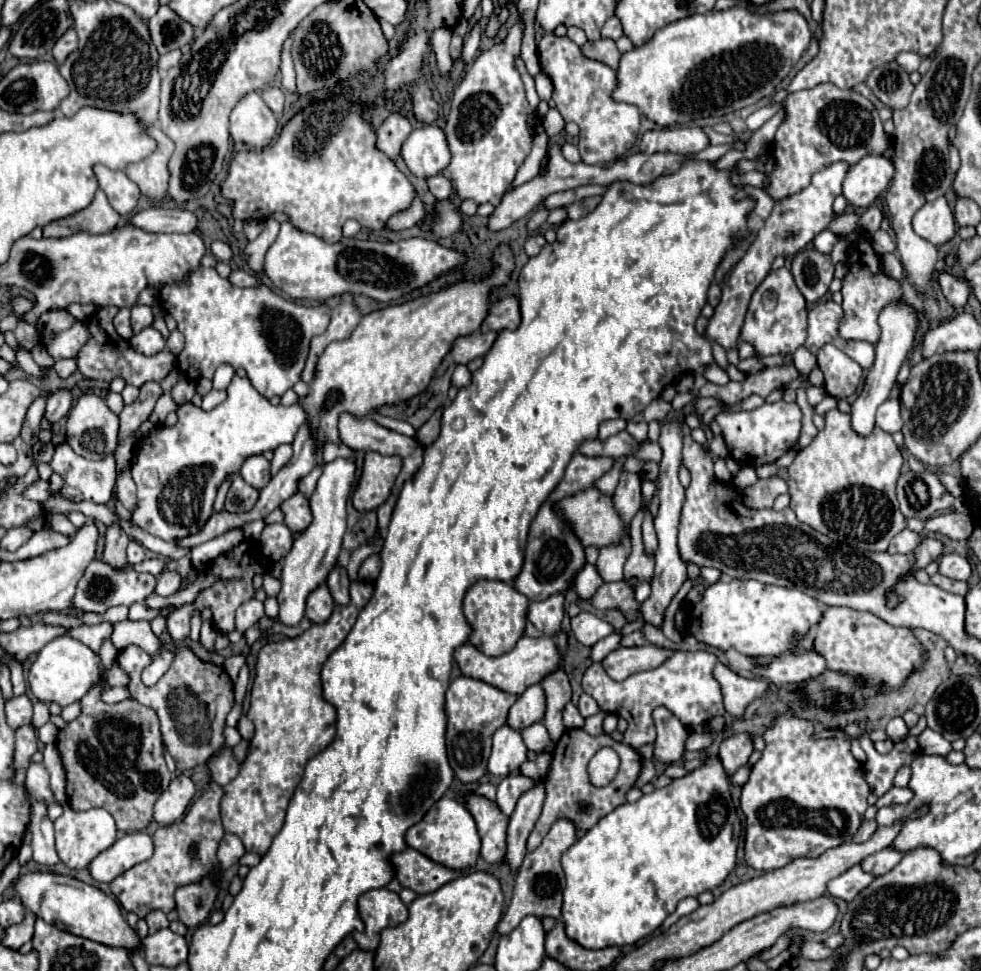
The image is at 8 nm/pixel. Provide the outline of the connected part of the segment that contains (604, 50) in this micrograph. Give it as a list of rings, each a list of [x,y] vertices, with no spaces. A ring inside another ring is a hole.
[[[598,39],[598,41],[588,41],[582,45],[582,55],[594,61],[600,61],[612,69],[618,69],[620,61],[620,51],[616,49],[616,43],[612,39]]]

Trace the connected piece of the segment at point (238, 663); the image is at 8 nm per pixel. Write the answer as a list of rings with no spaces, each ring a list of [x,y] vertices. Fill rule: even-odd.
[[[242,654],[233,655],[227,658],[223,667],[228,673],[232,681],[235,681],[238,677],[240,667],[246,663],[246,656]]]

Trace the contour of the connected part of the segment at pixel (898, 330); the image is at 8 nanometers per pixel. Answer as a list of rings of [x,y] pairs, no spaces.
[[[904,299],[902,301],[892,301],[890,305],[886,305],[878,317],[878,325],[880,325],[880,339],[876,343],[876,361],[872,365],[872,369],[868,371],[866,375],[866,381],[864,381],[864,389],[862,393],[858,395],[858,399],[852,403],[852,411],[850,411],[850,417],[852,417],[852,429],[860,435],[860,437],[868,437],[874,429],[874,415],[876,415],[876,409],[890,397],[890,391],[892,387],[896,385],[896,375],[900,371],[900,365],[906,361],[906,355],[910,353],[912,345],[914,345],[914,333],[918,329],[918,323],[920,323],[920,317],[918,317],[918,311],[908,305]]]

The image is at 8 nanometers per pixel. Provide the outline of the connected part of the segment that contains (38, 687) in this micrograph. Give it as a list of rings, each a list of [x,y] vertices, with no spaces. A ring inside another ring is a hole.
[[[62,635],[62,637],[56,637],[54,641],[50,641],[40,653],[38,657],[34,659],[34,663],[30,665],[30,671],[28,671],[28,685],[30,685],[30,691],[34,693],[34,697],[38,701],[44,701],[44,703],[58,703],[60,707],[66,707],[74,701],[80,701],[86,691],[98,681],[98,679],[104,679],[106,675],[100,671],[98,667],[98,655],[94,651],[90,651],[84,643],[68,637],[68,635]]]

